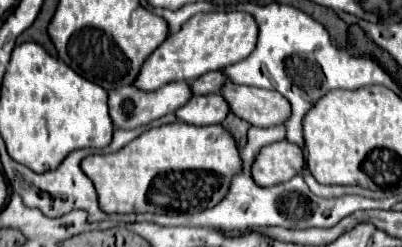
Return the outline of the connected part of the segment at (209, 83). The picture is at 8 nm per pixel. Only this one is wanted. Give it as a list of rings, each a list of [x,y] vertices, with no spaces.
[[[209,72],[209,74],[203,74],[201,78],[193,80],[189,86],[191,86],[191,92],[195,96],[203,96],[203,94],[219,92],[225,82],[227,82],[227,78],[223,72]]]

